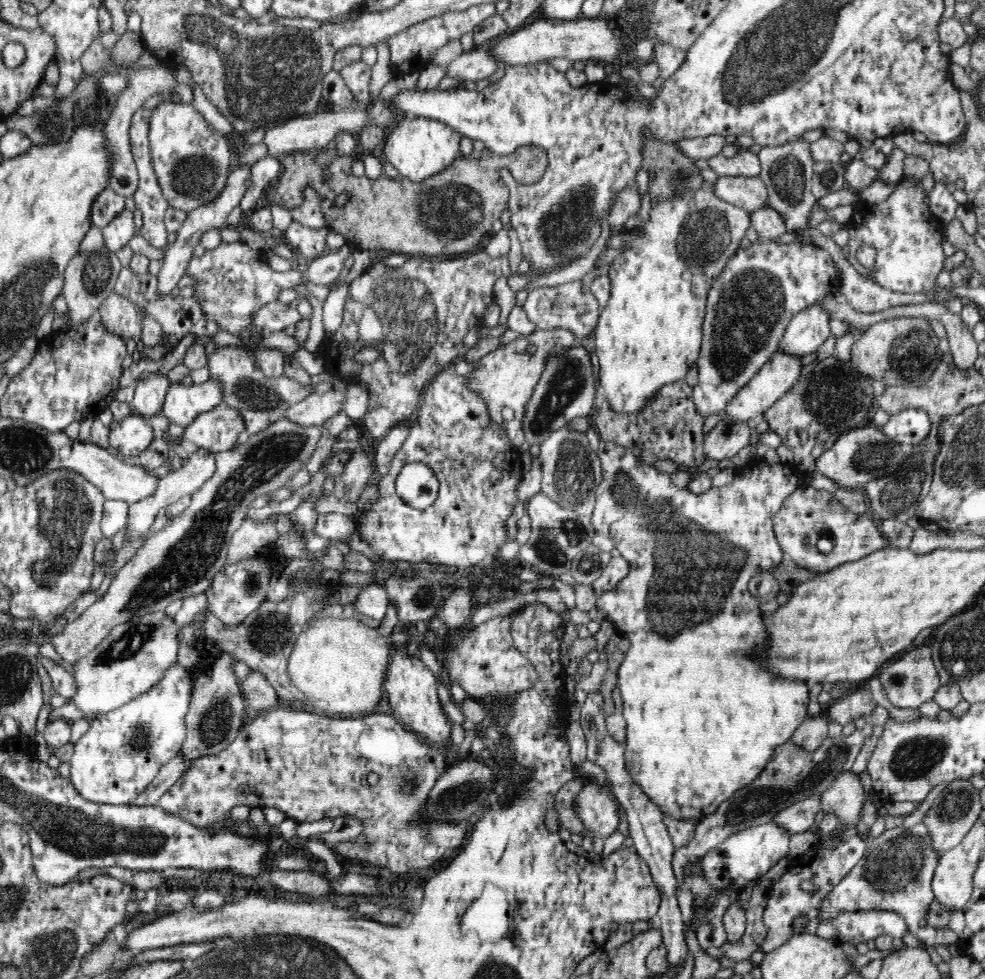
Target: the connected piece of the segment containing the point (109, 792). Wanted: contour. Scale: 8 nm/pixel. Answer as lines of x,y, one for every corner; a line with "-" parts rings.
176,662
162,674
160,682
146,690
145,694
140,694
121,708
90,720
89,730
74,744
74,752
69,760
69,779
82,798
102,805
126,805
131,804
141,792
144,792
160,772
160,768
168,764
182,748
187,731
185,716
192,700
194,680
200,674
200,670
205,669
201,667
198,668
198,672
189,672
183,670

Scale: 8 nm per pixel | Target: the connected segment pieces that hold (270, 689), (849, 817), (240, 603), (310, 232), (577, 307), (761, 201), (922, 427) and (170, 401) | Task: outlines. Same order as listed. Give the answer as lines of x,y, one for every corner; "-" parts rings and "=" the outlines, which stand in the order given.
250,671
239,685
246,706
250,706
260,713
280,707
282,704
275,688
258,671
=
851,771
840,773
836,780
820,794
820,809
824,814
834,813
838,818
838,822
842,824
842,828
847,828
850,824
856,826
857,822
861,820
862,808
864,808
865,792
860,777
=
261,556
248,558
234,565
226,563
212,578
212,584
204,590
208,602
206,609
210,609
224,625
228,627
237,625
250,613
254,613
258,606
266,600
266,591
272,572
279,569
281,565
283,564
278,558
272,560
=
294,221
285,230
285,234
292,246
302,253
302,256
305,256
308,261
311,261
326,254
326,252
330,252
325,241
330,231
327,227
312,229
=
581,280
535,288
533,291
529,291
522,308
537,328
542,330
565,328
571,330
577,340
586,338
595,332
601,314
598,299
589,288
584,286
=
717,176
714,193
748,214
767,206
768,191
759,176
=
909,408
890,415
887,424
879,428
894,442
914,446
924,442
932,430
932,418
925,410
=
209,378
204,383
191,386
177,383
168,387
162,412
170,423
186,427
194,422
196,416
222,402
223,394
215,380

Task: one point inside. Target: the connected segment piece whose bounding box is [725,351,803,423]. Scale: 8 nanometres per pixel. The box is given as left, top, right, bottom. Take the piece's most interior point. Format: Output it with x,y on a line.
778,375

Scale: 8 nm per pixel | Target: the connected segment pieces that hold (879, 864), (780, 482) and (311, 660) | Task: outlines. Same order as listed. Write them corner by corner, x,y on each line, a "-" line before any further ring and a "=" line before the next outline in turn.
924,821
910,828
900,825
893,829
886,829
881,835
872,839
860,862
842,879
838,886
834,886
830,890
830,895
824,899
824,903
821,905
821,916
819,918
821,920
832,920
832,917
840,916
842,912
886,910
904,918
906,925
908,925
908,931
927,948
960,945
959,936
948,926
938,929
929,926
927,922
930,904
936,901
932,892
932,878
934,878
936,864
940,857
941,855
938,855
932,849
932,837
930,837
928,827
924,825
=
601,439
598,456
601,460
602,479
596,488
595,508
590,515
591,523
595,532
606,535
612,540
613,545
620,551
621,557
630,564
630,571
626,574
626,578
622,578
614,590
603,592
597,599
597,608
605,612
608,620
616,630
626,636
629,642
628,651
617,670
617,686
622,693
623,717
627,724
624,744
625,767
633,781
654,804
660,807
663,814
668,814
674,820
687,818
701,822
712,812
716,812
717,806
720,806
724,800
728,800
736,790
743,789
752,780
758,778
758,774
764,770
777,745
788,742
808,714
809,684
799,680
782,680
776,678
774,674
766,674
748,656
750,648
762,646
762,642
766,642
766,630
762,624
758,600
750,596
748,581
758,572
776,568
786,558
773,531
773,516
792,492
806,486
805,479
808,472
802,472
795,466
780,464
758,466
747,473
736,474
734,480
726,486
693,494
687,488
680,489
674,486
670,473
662,473
654,466
634,459
633,448
630,446
621,446
610,440
=
328,615
322,617
314,617
310,624
308,624
307,627
303,629
303,631
300,633
300,636
297,638
296,644
294,645
294,648
292,649
292,652
290,653
288,659
287,671
290,675
290,678
292,679
292,682
300,689
300,692
304,694
307,703
314,711
320,714
328,715
332,718
363,716
374,712
374,706
380,702
382,699
382,694
385,694
383,686
385,674
389,665
390,649
393,649
393,646
391,644
388,644
388,639
386,637
380,635
376,629
363,624
361,621
355,619
354,617
334,618
334,616

